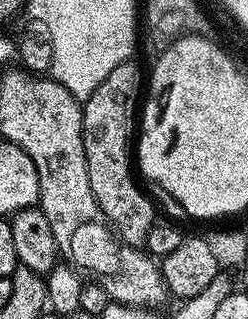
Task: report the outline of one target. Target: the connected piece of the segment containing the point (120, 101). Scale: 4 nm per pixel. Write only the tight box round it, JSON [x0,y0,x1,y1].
[82,60,156,248]

